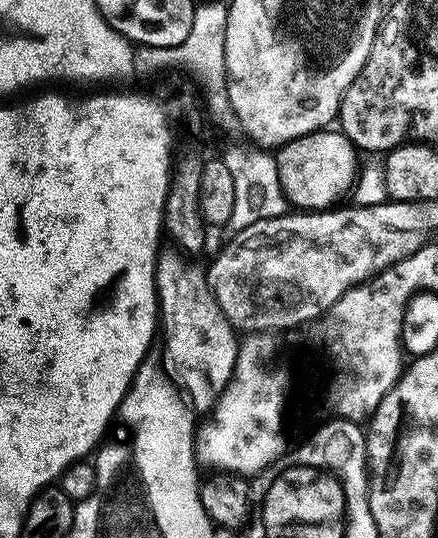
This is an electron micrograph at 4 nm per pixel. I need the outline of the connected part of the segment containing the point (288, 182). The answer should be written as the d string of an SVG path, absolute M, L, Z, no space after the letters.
M322 130L312 132L310 136L300 136L281 145L275 155L281 189L294 209L329 210L345 191L345 195L350 191L350 181L349 184L345 180L333 181L333 160L349 160L355 155L353 144L340 130Z

